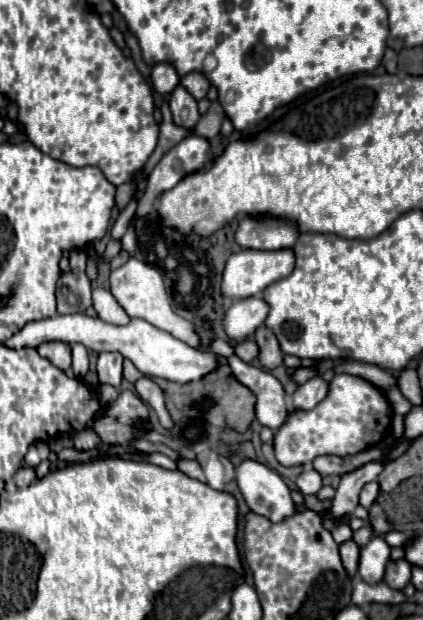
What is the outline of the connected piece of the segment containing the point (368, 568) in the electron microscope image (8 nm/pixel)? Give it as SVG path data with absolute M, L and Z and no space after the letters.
M372 537L366 547L360 549L360 563L358 575L368 581L376 583L384 577L384 565L390 559L390 545L382 537Z

